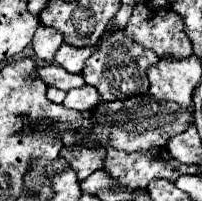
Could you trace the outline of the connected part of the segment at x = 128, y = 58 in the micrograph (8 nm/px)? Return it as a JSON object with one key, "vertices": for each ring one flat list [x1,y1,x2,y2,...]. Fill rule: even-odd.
{"vertices":[[114,23,108,27,104,41,100,43,98,51,86,59,82,77,86,85,94,87,100,93,100,101,116,101,116,99,128,99,134,95,148,93,148,77,146,69,158,61,158,55,150,49,140,47,134,43,132,37,124,35,122,27,116,27]]}

